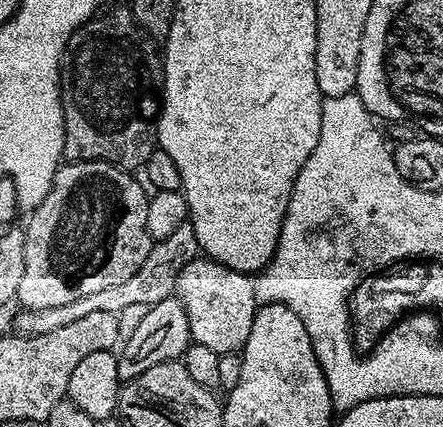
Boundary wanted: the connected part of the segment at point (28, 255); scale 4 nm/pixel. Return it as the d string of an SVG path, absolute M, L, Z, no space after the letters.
M71 162L58 166L55 172L55 180L51 184L51 192L39 204L36 210L28 215L29 226L24 227L25 247L23 248L23 281L19 283L19 292L16 301L26 310L38 310L39 308L59 308L59 304L71 304L80 298L91 296L91 292L103 292L103 288L111 288L115 284L123 284L123 280L128 280L139 272L143 260L151 252L154 239L147 232L147 204L149 194L146 187L140 181L136 182L134 175L128 170L121 170L118 166L112 166L109 162Z

